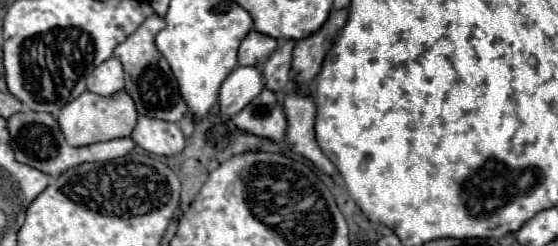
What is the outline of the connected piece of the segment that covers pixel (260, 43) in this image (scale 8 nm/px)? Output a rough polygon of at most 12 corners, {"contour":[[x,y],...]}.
{"contour":[[250,30],[238,64],[262,68],[278,42]]}

